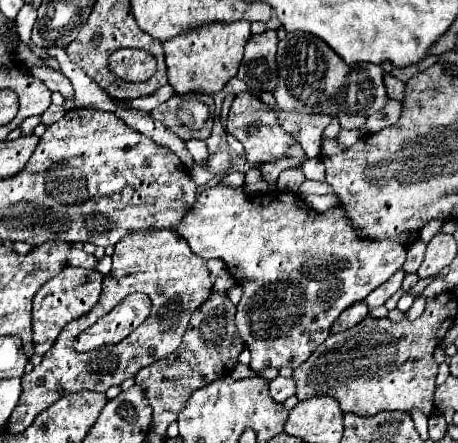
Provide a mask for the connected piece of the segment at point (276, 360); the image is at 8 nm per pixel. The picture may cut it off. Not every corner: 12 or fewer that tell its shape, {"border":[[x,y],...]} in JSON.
{"border":[[210,186],[176,232],[244,294],[250,368],[300,366],[400,270],[278,190]]}

